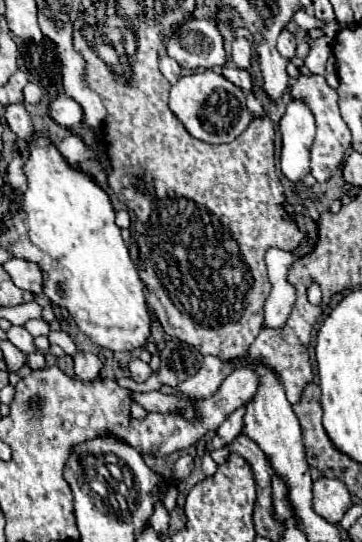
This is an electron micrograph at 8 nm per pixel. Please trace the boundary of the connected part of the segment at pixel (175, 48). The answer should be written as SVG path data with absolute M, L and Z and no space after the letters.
M189 20L183 26L179 26L179 30L167 42L167 56L177 60L181 68L189 68L189 70L195 70L199 66L217 68L217 66L225 66L227 62L223 50L223 38L213 20Z

